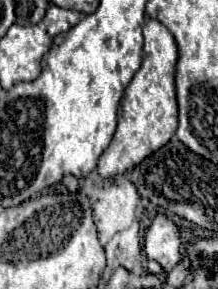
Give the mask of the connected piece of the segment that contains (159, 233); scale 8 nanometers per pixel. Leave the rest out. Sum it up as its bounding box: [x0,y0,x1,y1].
[144,213,181,273]

